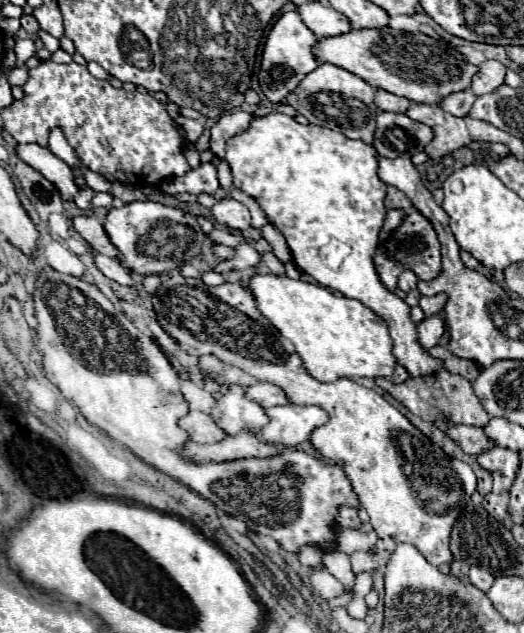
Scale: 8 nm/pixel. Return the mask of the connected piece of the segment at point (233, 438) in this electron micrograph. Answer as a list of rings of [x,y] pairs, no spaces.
[[[242,429],[238,435],[228,435],[212,445],[186,443],[184,447],[184,455],[194,461],[232,461],[246,457],[270,457],[276,453],[278,451],[270,443],[262,441],[258,433],[252,433],[252,429]]]

